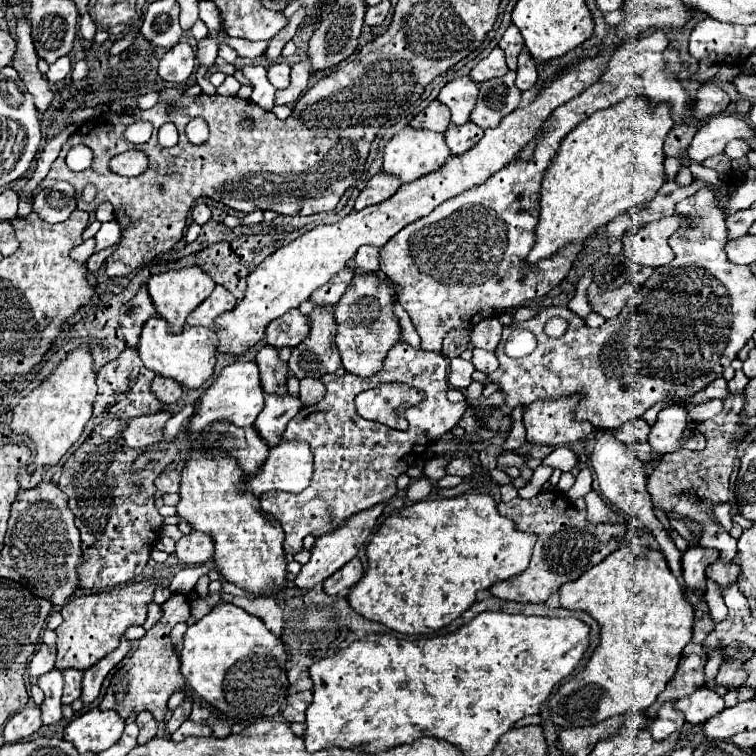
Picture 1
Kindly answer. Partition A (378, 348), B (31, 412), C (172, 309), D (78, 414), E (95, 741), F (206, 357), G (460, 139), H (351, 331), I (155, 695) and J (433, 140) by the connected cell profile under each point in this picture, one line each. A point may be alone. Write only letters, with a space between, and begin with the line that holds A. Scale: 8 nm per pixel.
A H
B D
C
E
F
G
I
J

